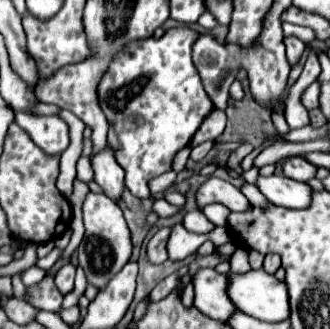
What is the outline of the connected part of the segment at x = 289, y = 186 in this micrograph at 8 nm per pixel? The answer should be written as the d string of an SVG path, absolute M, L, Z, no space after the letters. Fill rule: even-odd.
M270 175L270 177L258 177L256 187L262 191L262 195L272 201L274 205L288 207L288 209L302 209L310 205L310 187L306 183L294 181L290 177L282 175Z

